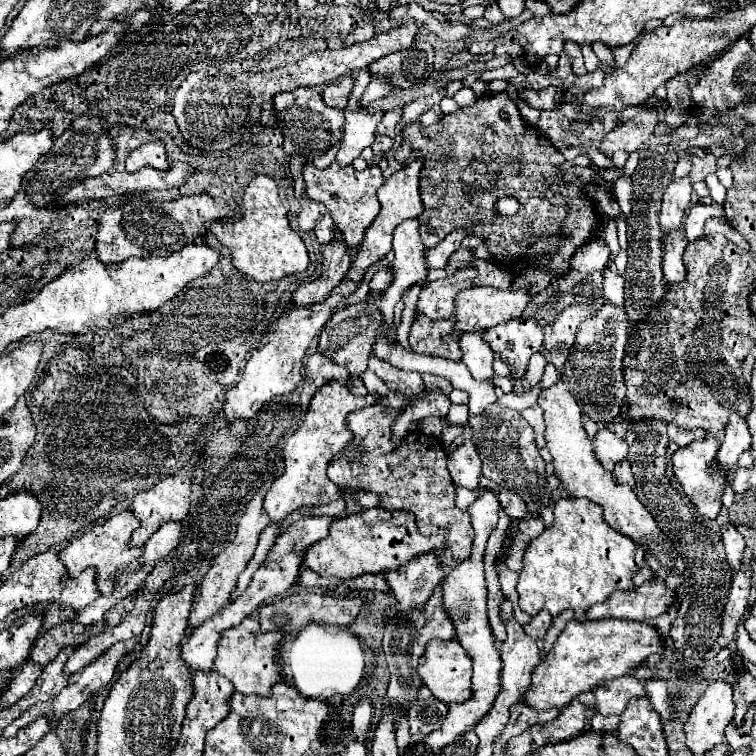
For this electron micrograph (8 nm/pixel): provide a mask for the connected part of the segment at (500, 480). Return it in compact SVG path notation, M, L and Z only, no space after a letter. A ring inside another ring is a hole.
M499 403L489 405L481 415L469 415L467 425L473 431L471 441L475 443L477 453L483 461L483 467L481 467L483 475L493 479L501 487L517 491L523 497L523 501L527 503L527 509L531 511L531 517L513 521L511 527L507 529L507 535L511 537L513 547L511 547L509 559L505 563L509 569L519 571L521 569L521 557L523 557L523 553L519 553L519 549L523 549L523 545L533 541L543 531L541 509L547 507L551 501L551 491L547 489L547 479L545 479L545 463L543 463L543 459L535 447L533 429L521 417L519 411L509 409L509 407L501 407Z

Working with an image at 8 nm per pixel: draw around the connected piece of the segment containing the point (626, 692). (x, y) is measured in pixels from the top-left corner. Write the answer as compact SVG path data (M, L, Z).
M631 675L613 679L607 685L601 685L599 689L595 689L597 711L601 715L621 715L631 697L643 697L643 695L647 695L647 691L639 679Z

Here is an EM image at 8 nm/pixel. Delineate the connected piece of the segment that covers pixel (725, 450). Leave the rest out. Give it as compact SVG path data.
M731 415L725 427L725 439L719 449L719 459L723 459L723 467L733 469L739 455L751 447L751 433L747 429L747 421L743 415Z

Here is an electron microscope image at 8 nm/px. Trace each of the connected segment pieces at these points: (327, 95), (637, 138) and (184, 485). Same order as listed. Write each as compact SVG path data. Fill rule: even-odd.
M353 79L351 81L339 81L335 85L327 85L321 93L325 105L329 107L337 107L337 109L345 109L347 101L349 101L349 93L353 87Z
M643 109L633 121L627 121L609 131L601 143L601 151L609 157L617 151L631 153L653 133L655 125L657 125L657 111Z
M175 471L177 475L167 477L165 481L159 481L155 487L141 491L135 495L133 503L131 503L131 511L139 517L141 527L131 535L131 543L133 547L141 547L163 523L167 521L181 521L189 515L189 495L191 495L191 473L189 471Z

